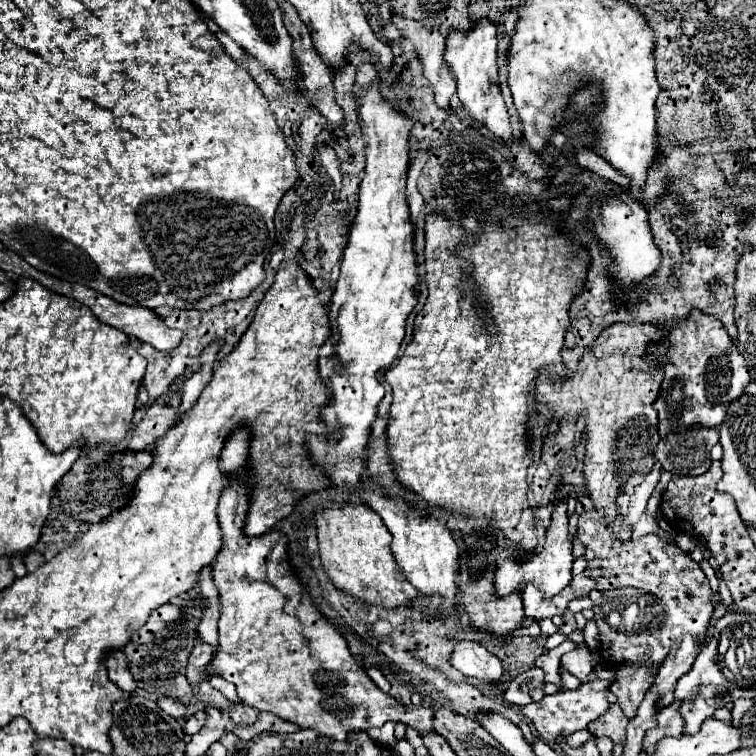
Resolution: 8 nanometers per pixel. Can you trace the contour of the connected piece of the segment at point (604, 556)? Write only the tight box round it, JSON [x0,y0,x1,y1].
[577,511,715,669]

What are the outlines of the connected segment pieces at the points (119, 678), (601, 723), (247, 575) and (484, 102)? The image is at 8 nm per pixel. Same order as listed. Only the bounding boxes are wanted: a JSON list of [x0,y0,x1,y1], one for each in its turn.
[[105,651,137,693],[587,703,629,745],[211,429,433,741],[445,21,511,145]]

